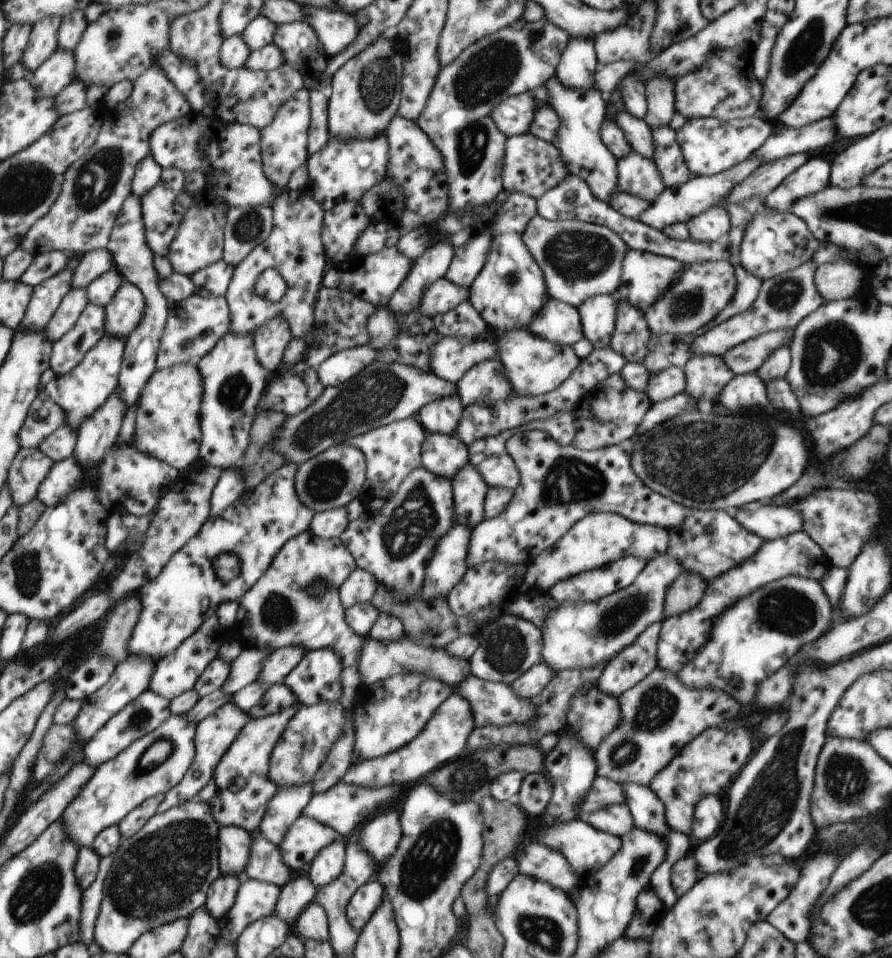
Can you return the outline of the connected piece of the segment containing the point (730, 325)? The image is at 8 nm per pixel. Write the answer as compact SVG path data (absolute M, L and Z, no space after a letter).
M811 261L775 277L764 279L759 290L759 297L754 300L753 305L746 312L729 318L726 322L722 322L698 337L694 344L690 345L692 355L720 355L722 357L731 348L761 334L793 329L802 319L816 311L826 301L818 292L814 282L817 268L818 265Z

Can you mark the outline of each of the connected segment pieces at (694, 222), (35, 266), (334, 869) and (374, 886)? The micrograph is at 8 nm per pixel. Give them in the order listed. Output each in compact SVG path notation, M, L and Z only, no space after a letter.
M720 206L706 209L698 216L691 218L686 226L692 241L711 243L726 238L731 222L726 208Z
M48 251L47 253L34 256L32 264L24 272L20 280L27 285L35 287L45 280L60 272L66 263L74 256L66 251Z
M341 836L329 847L320 851L310 865L306 876L313 882L317 890L333 883L343 871L345 865L345 839Z
M377 879L368 881L354 893L347 906L347 919L357 932L369 923L384 896L383 884Z

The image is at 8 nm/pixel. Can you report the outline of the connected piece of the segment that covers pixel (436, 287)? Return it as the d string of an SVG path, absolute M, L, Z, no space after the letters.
M446 277L433 282L423 294L420 310L422 314L436 318L437 315L454 311L469 298L469 288L457 285Z

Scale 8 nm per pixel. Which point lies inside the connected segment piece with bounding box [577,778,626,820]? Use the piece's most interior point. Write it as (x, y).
(604, 793)

